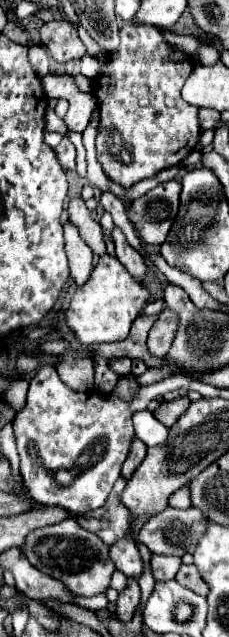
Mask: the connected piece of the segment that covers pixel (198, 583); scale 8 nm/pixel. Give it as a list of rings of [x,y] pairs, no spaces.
[[[182,565],[178,575],[176,575],[176,581],[188,589],[192,589],[194,593],[200,593],[200,595],[206,595],[208,593],[208,585],[200,579],[198,571],[194,565]]]

